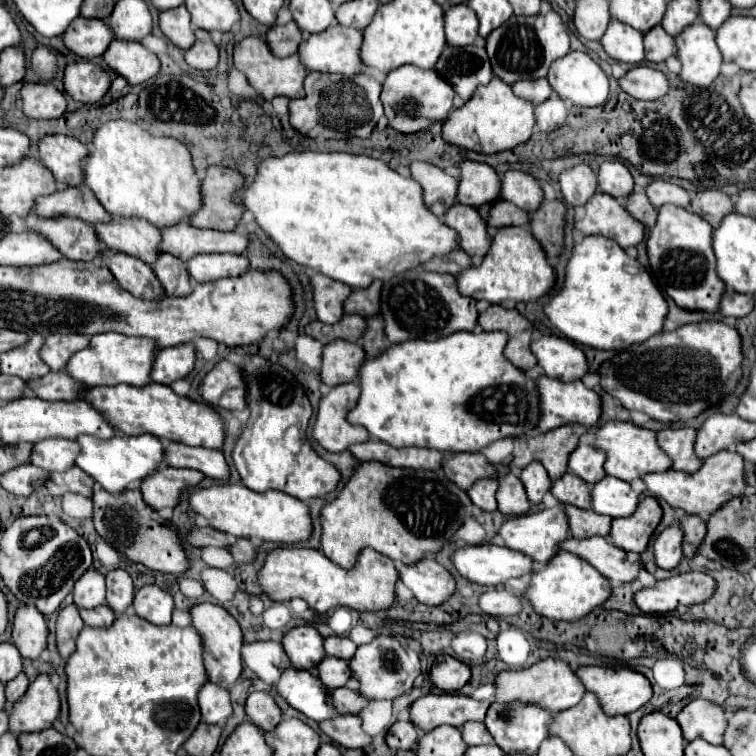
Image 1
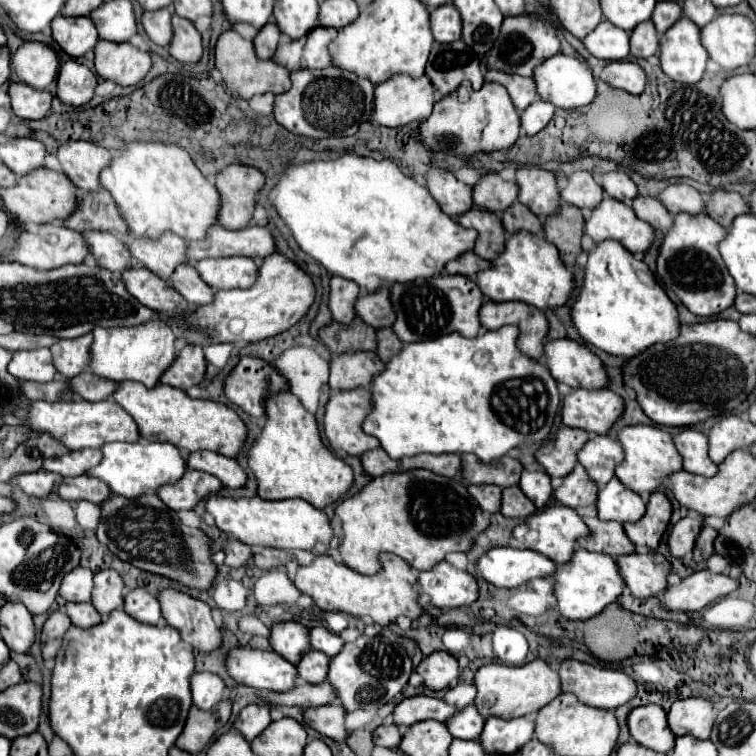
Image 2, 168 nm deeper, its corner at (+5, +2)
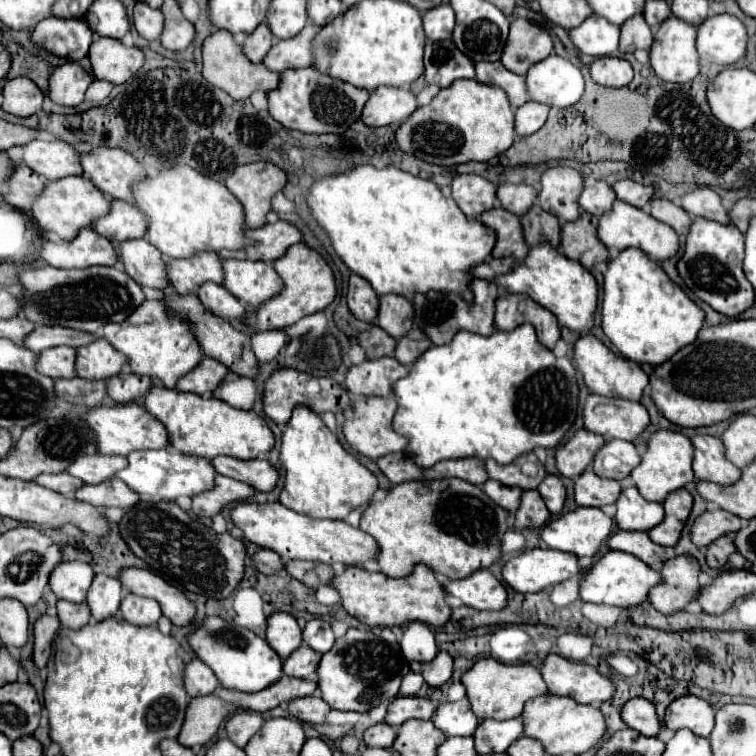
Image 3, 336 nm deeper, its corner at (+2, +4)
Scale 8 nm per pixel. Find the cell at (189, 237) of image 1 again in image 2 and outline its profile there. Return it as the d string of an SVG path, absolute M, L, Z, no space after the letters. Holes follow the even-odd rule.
M215 225L207 239L191 241L187 253L193 263L205 257L229 257L229 255L265 259L275 253L275 239L267 227L255 225L245 227L241 231L227 231L221 225Z

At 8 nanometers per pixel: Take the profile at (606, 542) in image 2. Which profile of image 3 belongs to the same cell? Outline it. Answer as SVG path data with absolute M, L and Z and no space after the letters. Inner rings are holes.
M620 529L618 533L610 535L606 539L606 543L614 551L624 551L624 553L636 555L640 561L646 561L654 569L660 569L660 565L666 561L664 547L652 543L648 539L648 535L642 533L642 531L624 531L624 529Z

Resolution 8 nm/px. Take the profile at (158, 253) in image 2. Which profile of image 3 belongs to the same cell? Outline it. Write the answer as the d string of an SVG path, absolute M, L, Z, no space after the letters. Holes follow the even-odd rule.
M196 251L196 255L190 259L164 259L164 261L168 281L176 289L176 293L196 291L204 281L222 283L222 265L216 253Z

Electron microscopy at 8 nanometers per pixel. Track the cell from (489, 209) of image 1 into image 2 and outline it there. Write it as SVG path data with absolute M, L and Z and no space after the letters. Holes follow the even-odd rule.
M515 203L511 205L505 213L503 213L503 227L509 235L513 233L519 233L519 231L529 231L529 233L535 233L535 235L541 235L543 233L543 223L541 219L531 213L523 203Z

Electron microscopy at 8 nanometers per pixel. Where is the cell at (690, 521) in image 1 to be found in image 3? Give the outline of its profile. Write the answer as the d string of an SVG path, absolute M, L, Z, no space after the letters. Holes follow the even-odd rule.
M722 535L718 537L714 543L710 543L708 551L706 551L706 563L712 567L712 569L722 569L728 561L728 555L734 553L736 547L734 547L734 541L730 535Z

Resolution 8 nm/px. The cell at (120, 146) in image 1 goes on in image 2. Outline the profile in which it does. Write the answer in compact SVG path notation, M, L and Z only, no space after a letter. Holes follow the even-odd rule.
M135 141L121 149L121 155L103 169L101 185L117 201L129 229L139 237L159 239L171 231L187 241L205 239L207 231L217 223L221 197L191 161L189 153L177 145Z

